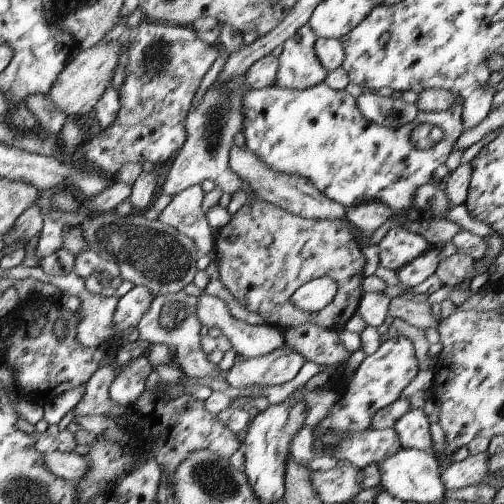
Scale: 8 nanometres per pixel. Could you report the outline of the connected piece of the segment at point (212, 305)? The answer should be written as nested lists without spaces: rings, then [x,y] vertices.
[[[197,292],[197,306],[195,306],[195,314],[197,314],[197,320],[201,326],[207,326],[207,328],[219,328],[221,330],[221,336],[225,336],[231,344],[231,350],[237,354],[237,358],[241,360],[249,360],[249,358],[259,358],[259,356],[265,356],[269,354],[271,350],[277,350],[277,348],[287,348],[287,344],[283,342],[283,336],[279,336],[279,330],[275,326],[267,326],[267,324],[255,324],[255,326],[249,326],[245,322],[239,322],[235,320],[227,306],[215,298],[215,296],[209,296],[209,294],[199,294]]]

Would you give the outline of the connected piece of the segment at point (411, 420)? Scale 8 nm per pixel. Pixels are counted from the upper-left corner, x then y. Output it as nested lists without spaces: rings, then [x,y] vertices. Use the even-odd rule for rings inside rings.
[[[409,408],[397,422],[391,426],[397,434],[397,440],[403,448],[413,448],[413,450],[423,450],[433,454],[433,442],[429,434],[429,422],[423,410],[413,410]]]

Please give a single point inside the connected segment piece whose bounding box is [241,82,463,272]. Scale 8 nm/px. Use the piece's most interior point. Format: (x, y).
(318, 134)

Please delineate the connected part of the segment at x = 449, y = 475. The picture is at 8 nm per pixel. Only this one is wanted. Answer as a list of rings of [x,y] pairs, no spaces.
[[[481,452],[477,456],[467,456],[461,462],[453,462],[447,466],[447,470],[441,472],[439,480],[445,490],[461,490],[465,486],[479,486],[487,484],[491,480],[487,472],[487,452]]]

